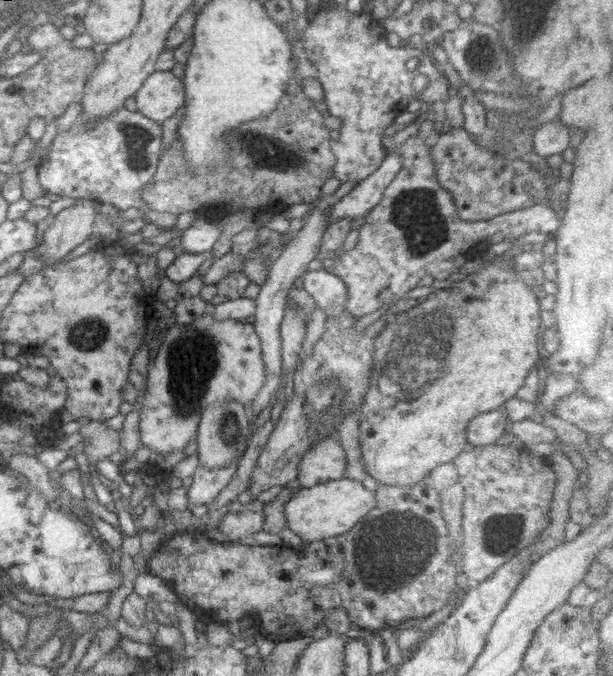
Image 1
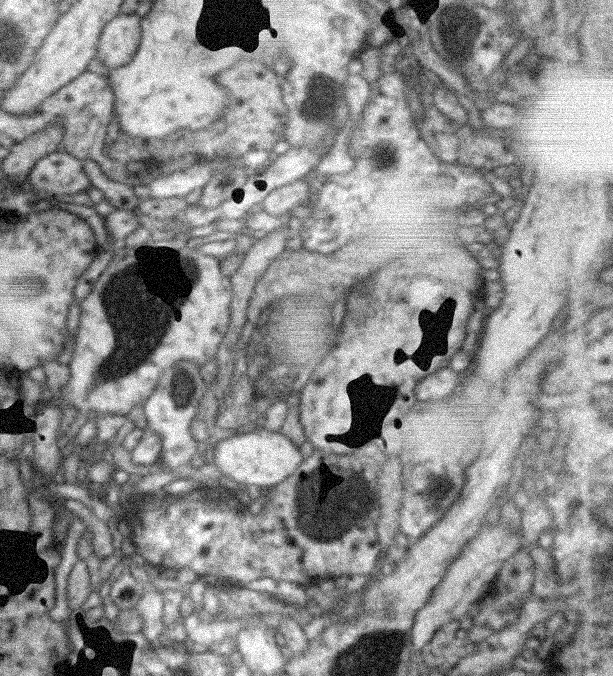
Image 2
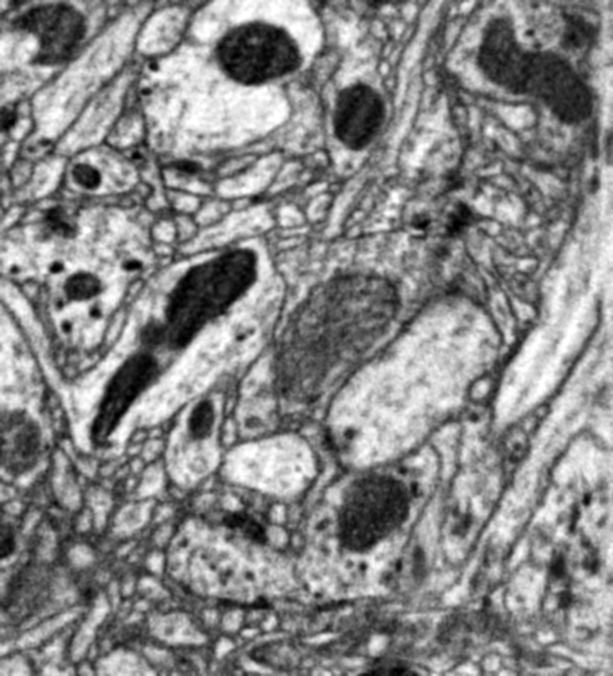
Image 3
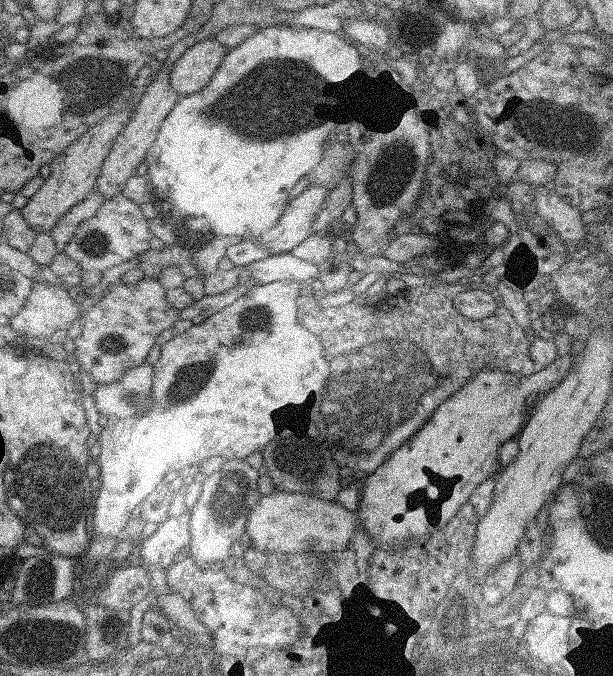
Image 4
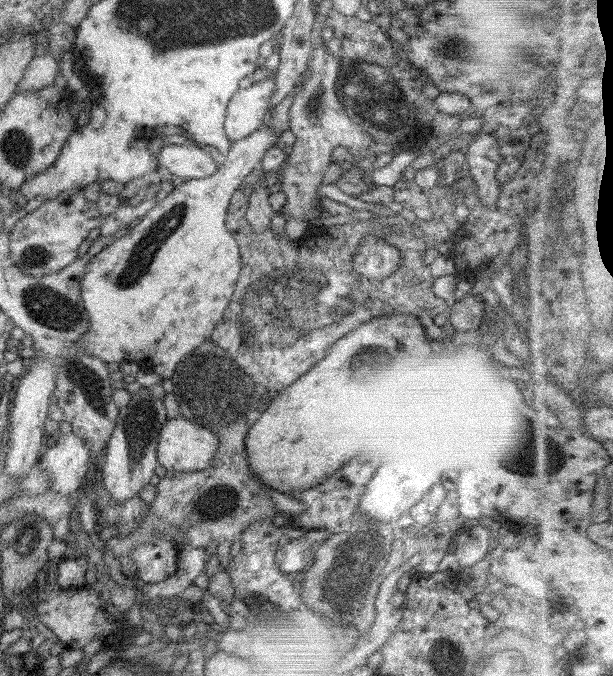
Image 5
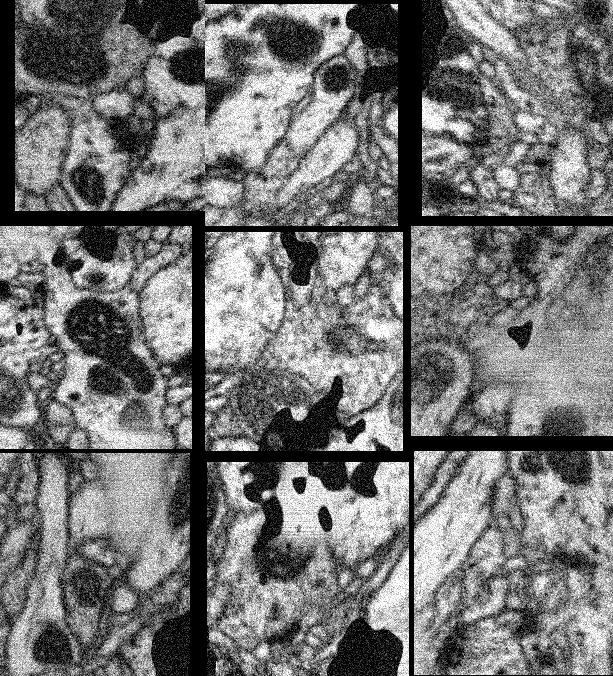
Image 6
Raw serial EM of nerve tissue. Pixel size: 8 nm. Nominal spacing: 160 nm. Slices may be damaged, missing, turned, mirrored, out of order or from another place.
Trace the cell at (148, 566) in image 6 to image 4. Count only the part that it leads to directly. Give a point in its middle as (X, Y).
(218, 518)

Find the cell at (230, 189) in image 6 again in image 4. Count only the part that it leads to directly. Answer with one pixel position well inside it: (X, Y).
(277, 268)

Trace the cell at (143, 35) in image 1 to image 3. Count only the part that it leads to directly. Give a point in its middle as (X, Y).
(56, 109)

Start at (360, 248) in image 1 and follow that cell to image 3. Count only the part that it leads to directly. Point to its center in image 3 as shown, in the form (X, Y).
(429, 189)

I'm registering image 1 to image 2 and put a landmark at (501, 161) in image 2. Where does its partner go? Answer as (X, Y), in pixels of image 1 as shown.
(540, 196)

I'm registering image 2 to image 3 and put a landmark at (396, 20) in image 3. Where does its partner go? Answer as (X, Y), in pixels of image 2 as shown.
(366, 11)

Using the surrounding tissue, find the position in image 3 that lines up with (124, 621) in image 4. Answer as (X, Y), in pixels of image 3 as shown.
(101, 573)

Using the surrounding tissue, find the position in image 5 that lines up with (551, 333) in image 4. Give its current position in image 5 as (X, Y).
(461, 259)

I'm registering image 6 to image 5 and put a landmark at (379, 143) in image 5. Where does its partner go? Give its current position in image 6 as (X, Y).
(456, 152)

